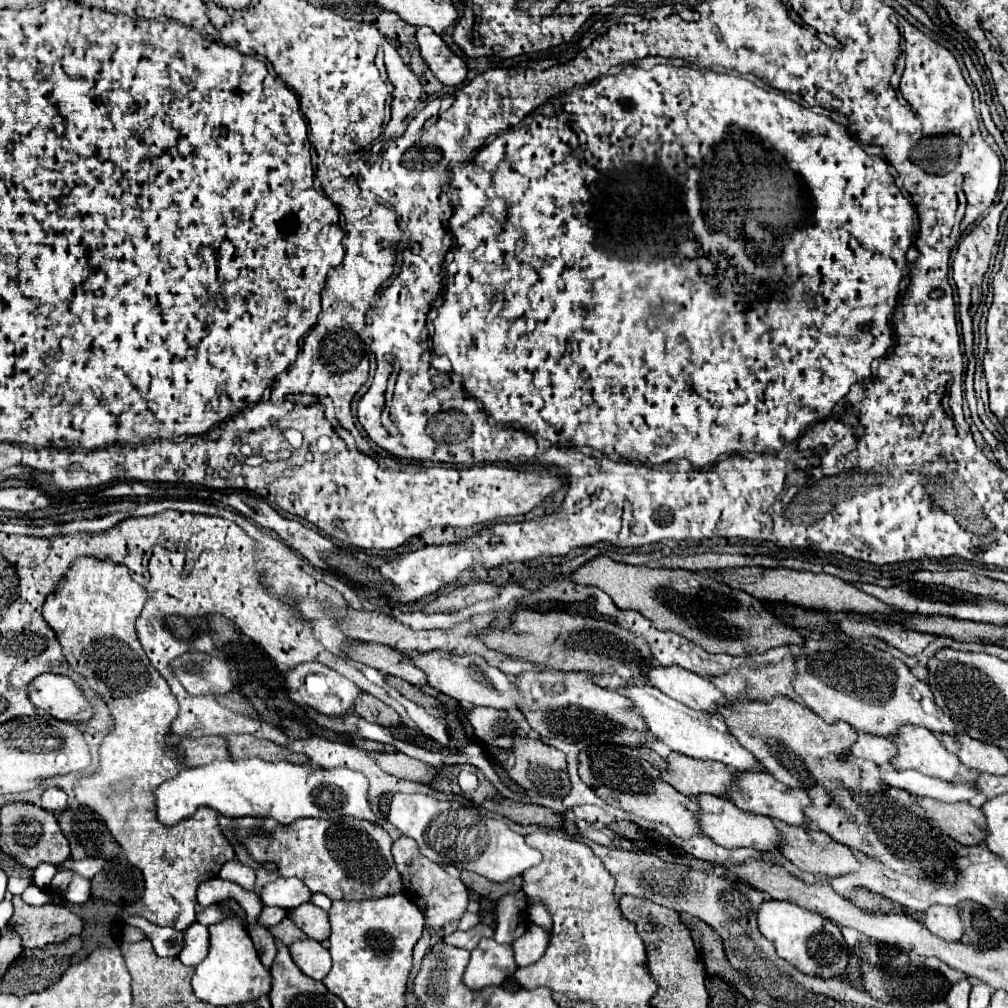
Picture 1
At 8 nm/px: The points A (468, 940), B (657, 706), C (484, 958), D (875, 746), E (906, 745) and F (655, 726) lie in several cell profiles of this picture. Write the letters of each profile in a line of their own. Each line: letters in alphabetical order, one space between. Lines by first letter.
A
B F
C
D
E

